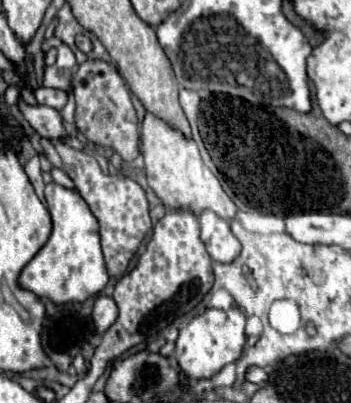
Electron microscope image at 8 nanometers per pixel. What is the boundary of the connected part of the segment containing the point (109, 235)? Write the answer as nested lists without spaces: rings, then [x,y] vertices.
[[[50,139],[50,143],[56,147],[56,151],[62,157],[64,171],[68,177],[76,183],[78,193],[82,199],[88,203],[92,215],[98,219],[98,233],[100,233],[100,243],[104,251],[104,263],[106,271],[110,277],[120,277],[124,275],[130,259],[138,251],[140,243],[144,241],[148,229],[152,229],[152,221],[148,215],[148,201],[138,183],[124,175],[106,175],[100,171],[96,159],[92,155],[86,155],[82,151],[76,151],[64,143],[58,143],[56,139]]]

